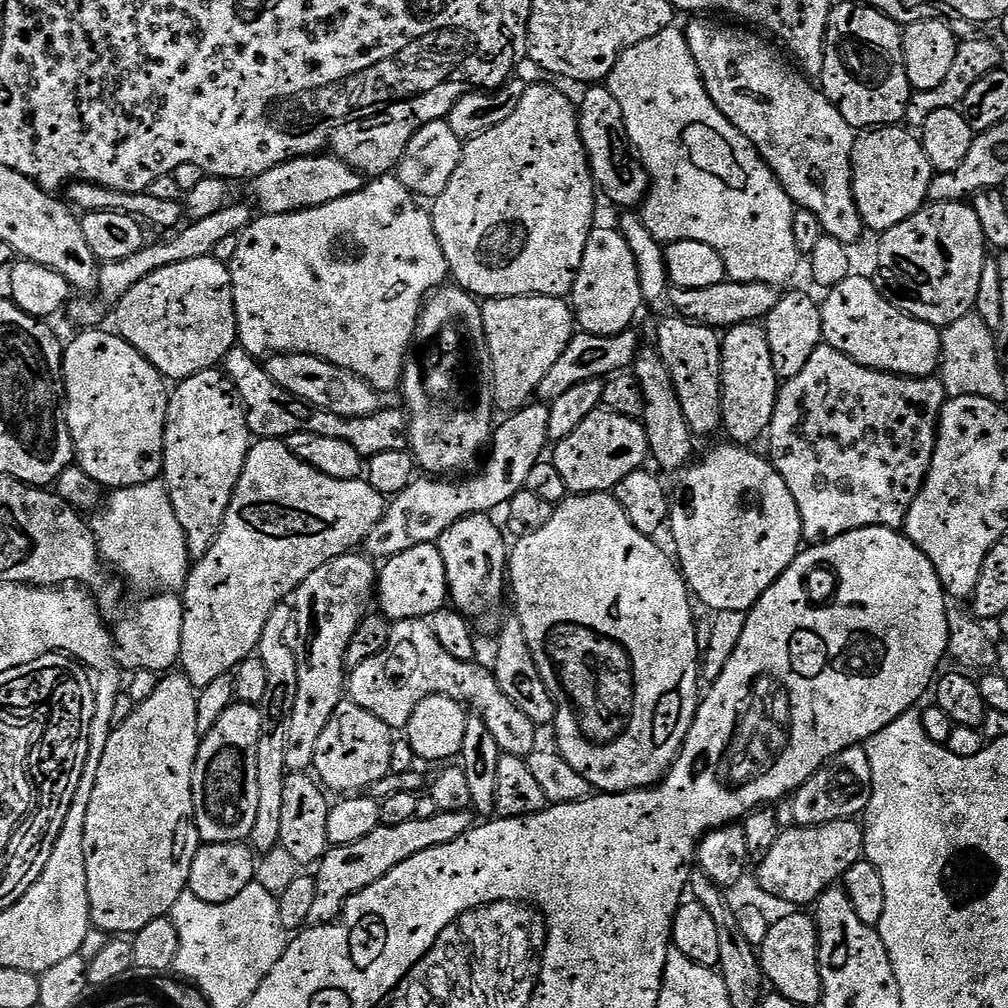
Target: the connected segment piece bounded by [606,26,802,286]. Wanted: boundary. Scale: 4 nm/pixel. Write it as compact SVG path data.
M673 26L662 30L658 34L654 34L654 38L646 38L646 42L638 42L638 46L626 50L618 58L614 70L608 75L606 81L610 94L614 94L614 98L618 98L618 106L622 106L624 111L626 139L632 145L636 155L644 161L644 168L650 177L651 192L642 205L646 230L650 230L650 234L654 234L654 238L661 242L689 240L690 242L706 242L706 246L714 246L714 250L718 250L718 254L722 254L722 258L726 262L727 279L737 280L743 284L762 282L763 284L784 286L784 283L799 270L800 263L802 263L800 251L797 250L794 242L794 214L797 207L792 203L790 194L786 192L778 178L770 170L768 163L760 157L758 150L750 142L750 138L743 136L725 118L722 110L718 110L718 106L714 106L714 102L704 85L704 79L701 78L698 66L690 54L687 35L681 29L679 32L678 28Z

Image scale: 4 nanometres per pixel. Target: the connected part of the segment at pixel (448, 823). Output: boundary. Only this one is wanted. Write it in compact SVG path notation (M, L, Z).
M471 811L437 812L434 818L402 822L402 826L381 826L358 842L329 847L328 853L314 872L315 899L307 923L315 926L339 920L352 897L390 874L394 866L406 862L406 858L414 858L414 854L422 854L422 850L434 850L434 846L446 846L462 838L462 834L466 834L474 826L472 816Z

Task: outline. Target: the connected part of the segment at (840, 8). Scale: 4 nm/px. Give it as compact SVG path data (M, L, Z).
M863 2L837 3L828 19L828 33L824 39L823 80L822 91L852 129L875 130L899 125L905 119L908 101L914 93L912 83L906 78L904 33L901 25L891 20L885 12L878 8L868 8Z

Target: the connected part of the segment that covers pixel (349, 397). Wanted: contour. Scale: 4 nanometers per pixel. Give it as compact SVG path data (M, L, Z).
M297 352L273 354L267 357L266 371L270 374L270 378L274 378L278 386L302 398L316 410L323 410L346 418L362 418L374 414L381 407L381 397L376 389L369 386L358 374L342 366L334 366L317 356Z

